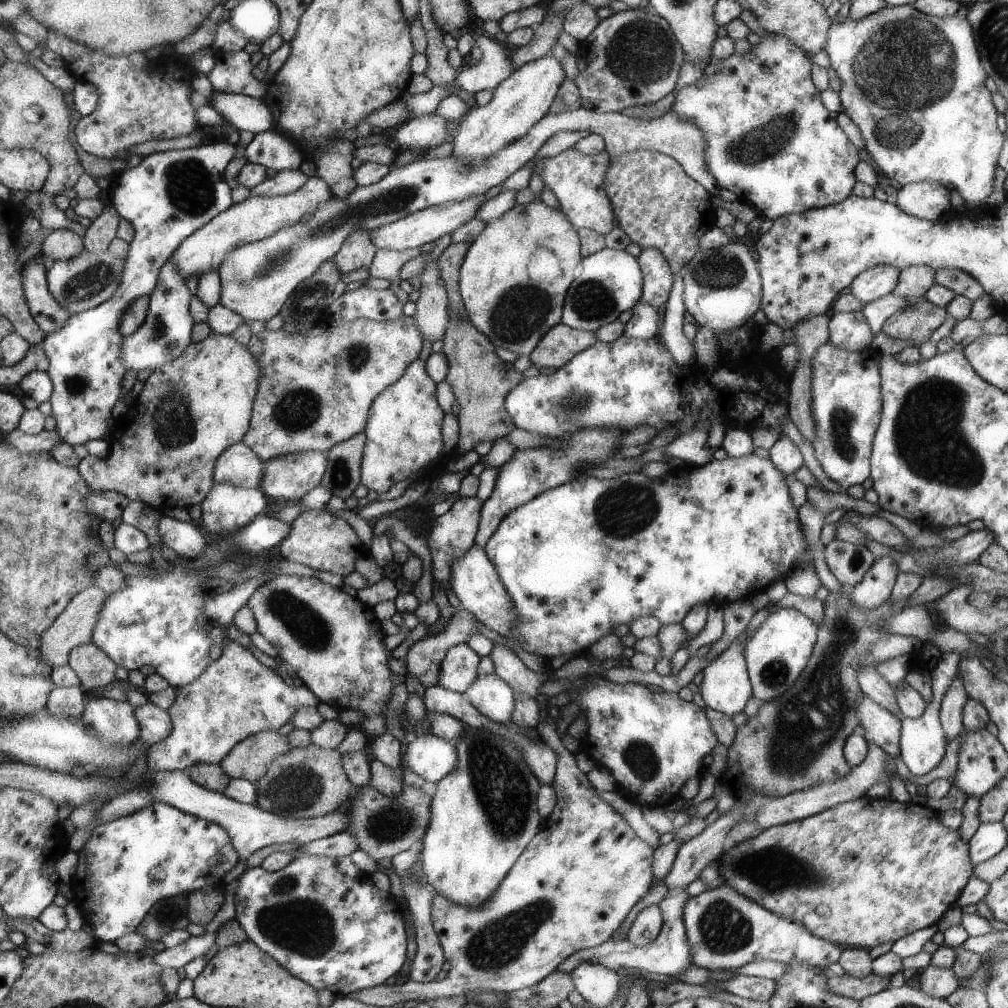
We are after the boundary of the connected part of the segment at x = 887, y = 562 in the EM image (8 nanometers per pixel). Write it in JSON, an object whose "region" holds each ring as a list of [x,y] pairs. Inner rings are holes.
{"region":[[[889,555],[881,556],[871,563],[858,583],[847,590],[847,595],[861,610],[871,610],[888,598],[897,576],[896,562]]]}

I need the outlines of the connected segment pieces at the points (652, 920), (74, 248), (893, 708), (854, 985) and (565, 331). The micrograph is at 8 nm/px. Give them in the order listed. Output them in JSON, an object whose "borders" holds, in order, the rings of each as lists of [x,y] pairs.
{"borders":[[[[650,905],[638,912],[625,933],[626,940],[633,946],[651,942],[660,931],[662,914],[657,905]]],[[[66,229],[54,231],[42,243],[42,254],[51,262],[66,261],[79,256],[86,246],[84,238]]],[[[861,667],[857,673],[857,682],[862,690],[862,694],[867,698],[873,699],[880,707],[887,709],[899,720],[903,718],[898,709],[894,690],[883,677],[881,677],[874,667]]],[[[873,972],[862,979],[847,973],[844,973],[842,976],[829,975],[827,978],[829,991],[856,1001],[882,991],[887,987],[888,982],[889,977],[877,976]]],[[[559,322],[543,336],[537,346],[528,354],[538,369],[557,370],[568,363],[573,356],[595,343],[596,335],[591,331],[577,330]]]]}

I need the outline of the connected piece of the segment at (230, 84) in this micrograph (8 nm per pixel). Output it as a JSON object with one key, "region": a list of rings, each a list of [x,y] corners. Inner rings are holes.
{"region":[[[242,50],[213,53],[214,64],[207,78],[215,91],[237,93],[261,99],[267,94],[265,80],[257,80],[251,75],[249,55]]]}

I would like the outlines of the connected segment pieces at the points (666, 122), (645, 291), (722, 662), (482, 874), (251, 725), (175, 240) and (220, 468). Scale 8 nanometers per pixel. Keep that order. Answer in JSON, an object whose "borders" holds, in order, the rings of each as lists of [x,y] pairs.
{"borders":[[[[581,108],[548,113],[537,120],[520,139],[500,148],[481,165],[471,165],[468,161],[449,155],[433,160],[415,159],[402,167],[394,166],[376,183],[356,186],[345,198],[333,196],[307,220],[298,220],[265,238],[237,247],[228,253],[220,264],[219,303],[242,316],[245,321],[267,322],[280,311],[297,284],[311,276],[322,262],[331,259],[353,230],[360,228],[370,233],[377,227],[388,225],[428,206],[460,201],[471,195],[485,193],[492,186],[503,183],[511,173],[534,158],[537,149],[552,134],[585,129],[603,138],[604,150],[609,155],[619,156],[621,153],[643,150],[673,157],[697,184],[708,189],[710,196],[720,199],[718,192],[721,187],[706,169],[703,131],[693,121],[667,111],[652,119],[635,119],[617,111],[596,113]]],[[[656,248],[641,249],[636,257],[643,276],[642,294],[639,303],[657,309],[665,304],[671,288],[671,276],[666,258]]],[[[768,601],[761,610],[755,611],[745,630],[735,637],[728,648],[715,658],[713,662],[703,667],[702,680],[696,689],[700,691],[703,702],[707,707],[730,717],[744,710],[747,700],[752,696],[752,688],[742,653],[743,642],[745,642],[746,634],[749,631],[753,632],[767,618],[767,615],[772,612],[773,606],[775,606],[775,601]]],[[[465,726],[462,737],[455,745],[458,758],[455,770],[435,783],[435,793],[431,798],[431,804],[429,804],[431,816],[420,844],[419,856],[422,862],[422,871],[426,876],[429,887],[439,891],[447,900],[454,902],[456,905],[468,906],[469,908],[480,907],[483,903],[488,903],[491,900],[496,888],[499,887],[504,876],[512,868],[512,864],[516,862],[521,851],[528,846],[528,843],[539,832],[541,827],[541,818],[536,807],[536,792],[539,791],[541,783],[533,776],[533,773],[525,764],[519,749],[513,742],[499,733],[492,733],[489,729],[490,727],[484,726]]],[[[223,636],[221,645],[221,654],[217,659],[194,681],[175,689],[173,704],[166,710],[172,724],[170,733],[147,748],[146,766],[152,771],[185,772],[195,763],[219,764],[241,739],[259,731],[276,730],[289,722],[289,718],[298,708],[315,707],[319,703],[318,698],[304,685],[298,688],[287,686],[275,671],[259,663],[247,647],[233,643],[227,636]]],[[[219,138],[201,142],[186,149],[155,151],[141,159],[132,169],[121,172],[118,182],[111,184],[110,202],[119,214],[131,223],[134,230],[132,240],[128,243],[124,278],[121,286],[108,301],[92,309],[71,315],[60,329],[55,329],[44,338],[41,348],[47,353],[50,366],[46,370],[53,379],[55,388],[50,398],[52,414],[56,419],[56,430],[63,441],[70,445],[85,444],[95,438],[109,439],[115,418],[113,408],[123,400],[123,378],[125,378],[124,334],[121,323],[125,309],[142,296],[150,296],[156,288],[160,268],[168,262],[172,252],[193,232],[203,227],[220,212],[232,206],[230,186],[224,179],[224,168],[236,154],[232,144]]],[[[241,441],[233,443],[216,460],[214,483],[237,485],[244,489],[260,486],[264,463]]]]}

